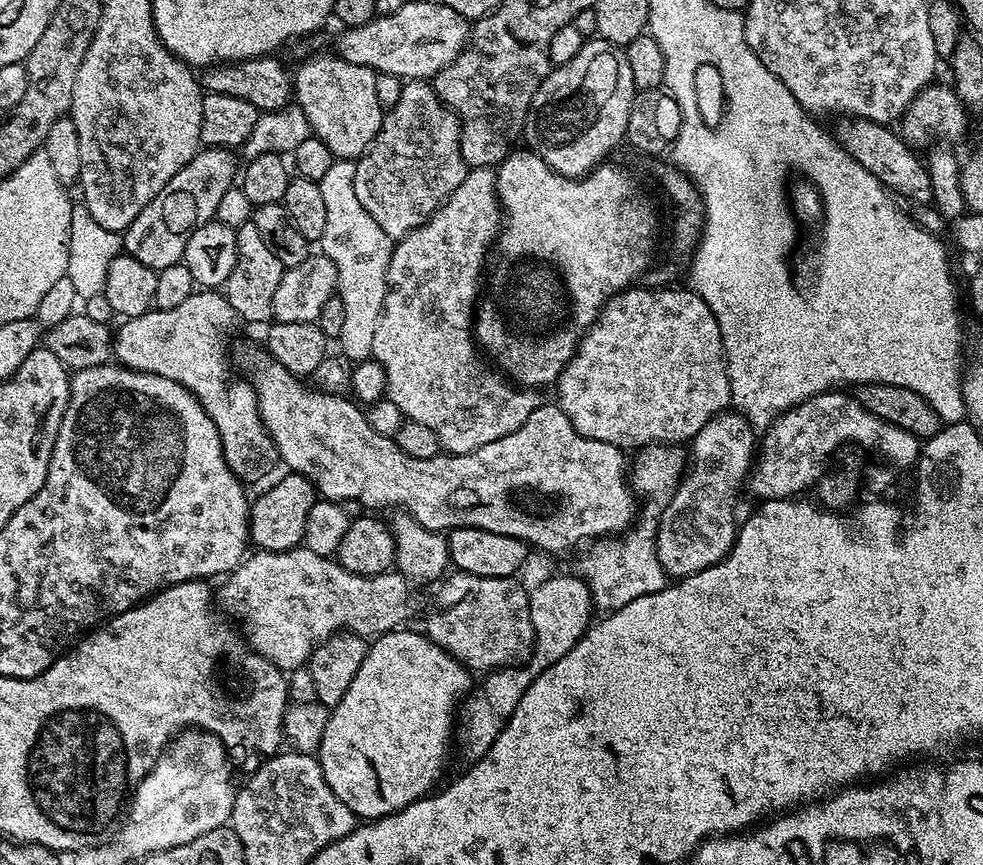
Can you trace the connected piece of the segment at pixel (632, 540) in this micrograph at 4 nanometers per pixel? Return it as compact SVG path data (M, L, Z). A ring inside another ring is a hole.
M642 516L619 538L604 538L593 543L589 547L593 548L580 560L579 575L592 591L592 602L597 609L615 610L626 606L626 602L634 602L634 598L658 594L658 590L669 587L670 577L656 553L657 517Z

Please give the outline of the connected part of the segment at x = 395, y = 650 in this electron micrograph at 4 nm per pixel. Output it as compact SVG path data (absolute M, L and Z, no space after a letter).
M397 630L386 632L382 636L375 637L369 643L366 658L362 658L362 666L358 674L354 674L354 682L346 690L342 702L338 702L335 708L331 709L328 721L324 727L324 733L320 738L318 749L318 759L321 764L322 774L325 775L326 782L329 783L330 790L338 796L339 801L353 811L353 814L361 821L381 820L384 816L394 814L406 806L410 806L415 800L422 800L437 787L436 779L439 778L444 766L444 758L448 750L448 738L450 736L450 716L455 715L457 702L460 697L473 685L473 673L465 665L456 660L449 652L438 647L432 640L428 639L423 631L404 632Z

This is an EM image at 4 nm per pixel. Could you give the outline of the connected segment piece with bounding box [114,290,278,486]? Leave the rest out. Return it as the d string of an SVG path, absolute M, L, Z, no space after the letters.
M196 290L176 309L156 308L141 316L127 317L114 332L114 356L125 368L170 378L195 394L218 430L228 468L251 486L255 480L270 475L276 464L278 468L278 457L260 417L251 383L228 369L224 328L237 320L236 311L219 291Z

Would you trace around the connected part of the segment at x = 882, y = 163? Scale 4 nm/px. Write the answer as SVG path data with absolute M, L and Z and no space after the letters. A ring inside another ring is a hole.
M848 118L845 121L845 124L834 132L834 136L841 147L851 154L854 162L866 166L866 170L870 170L870 174L874 174L874 178L878 178L878 182L897 197L905 196L916 204L931 205L932 187L925 161L921 157L919 160L916 157L919 155L905 144L897 133L895 136L891 132L891 127L859 118Z

